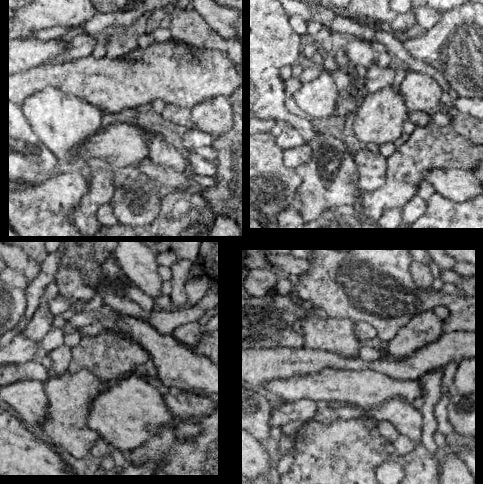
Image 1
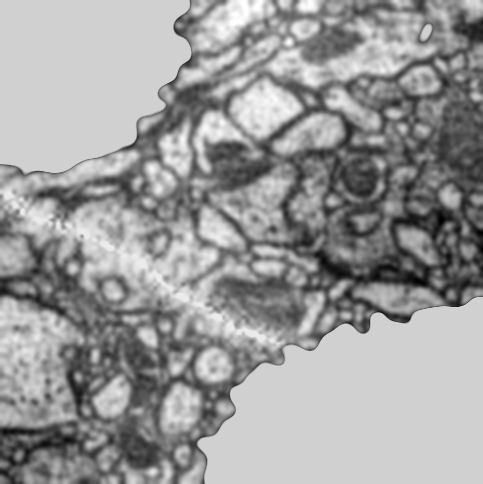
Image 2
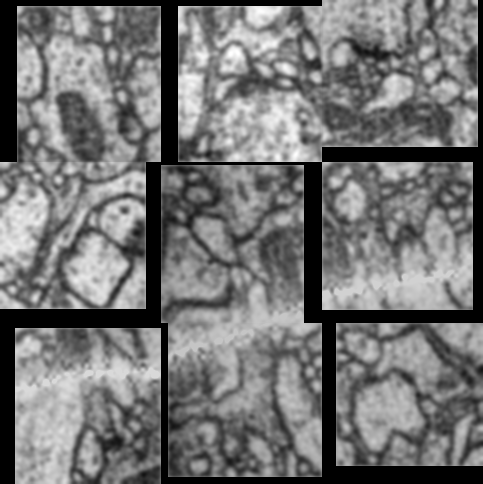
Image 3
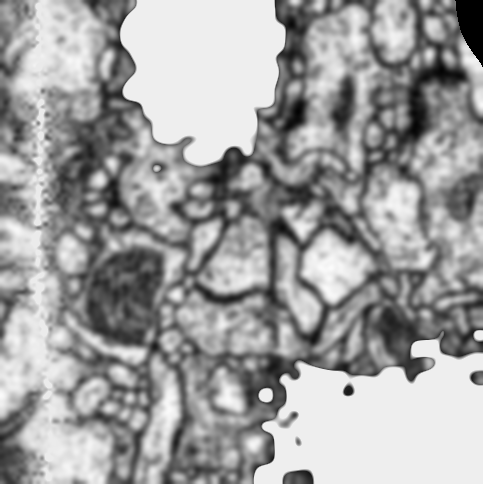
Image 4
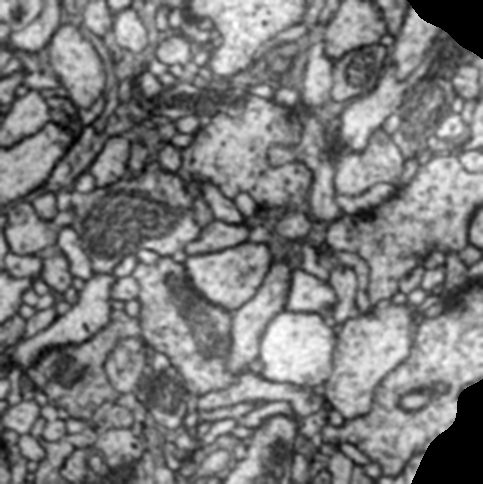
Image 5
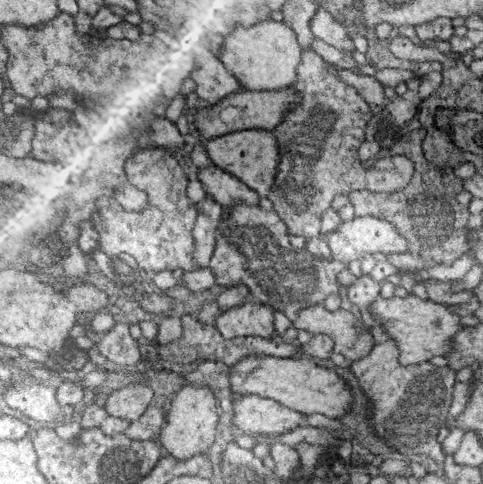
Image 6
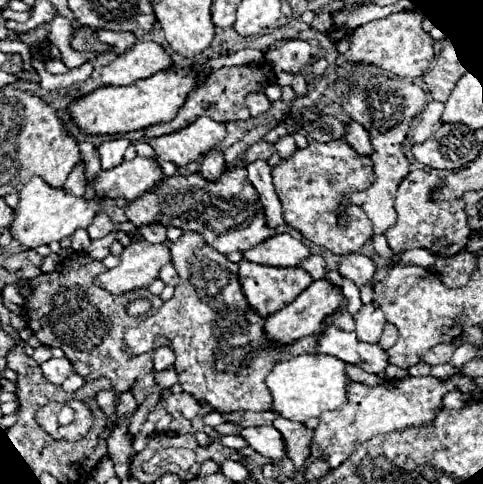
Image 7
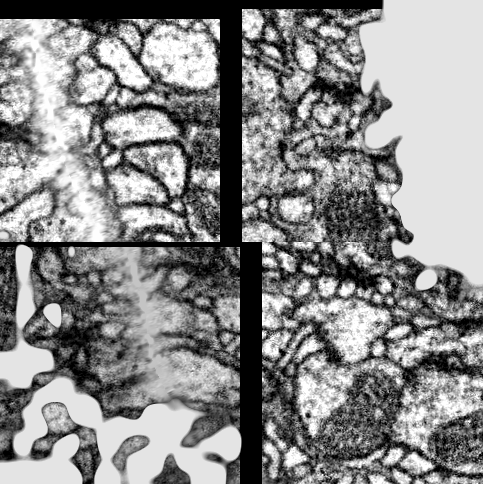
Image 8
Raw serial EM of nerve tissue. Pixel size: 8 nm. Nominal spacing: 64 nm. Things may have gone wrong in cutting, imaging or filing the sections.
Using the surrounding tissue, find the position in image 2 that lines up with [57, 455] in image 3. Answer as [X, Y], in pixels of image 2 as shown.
[421, 47]

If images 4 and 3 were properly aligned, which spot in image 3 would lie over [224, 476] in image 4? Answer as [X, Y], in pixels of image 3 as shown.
[243, 458]

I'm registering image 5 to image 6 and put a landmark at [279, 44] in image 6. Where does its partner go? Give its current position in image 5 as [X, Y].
[299, 366]

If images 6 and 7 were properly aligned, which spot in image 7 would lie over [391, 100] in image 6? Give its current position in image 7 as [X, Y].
[167, 407]

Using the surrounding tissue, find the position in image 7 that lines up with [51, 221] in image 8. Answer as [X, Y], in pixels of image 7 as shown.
[360, 192]

